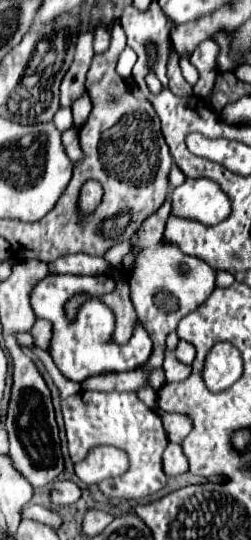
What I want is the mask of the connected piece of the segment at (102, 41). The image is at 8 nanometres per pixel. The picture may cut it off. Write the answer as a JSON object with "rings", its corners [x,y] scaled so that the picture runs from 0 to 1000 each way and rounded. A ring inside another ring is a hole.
{"rings":[[[410,44],[410,48],[394,48],[394,52],[378,56],[378,96],[402,100],[410,93],[426,93],[426,85],[434,85],[434,56],[426,56],[426,48]]]}

